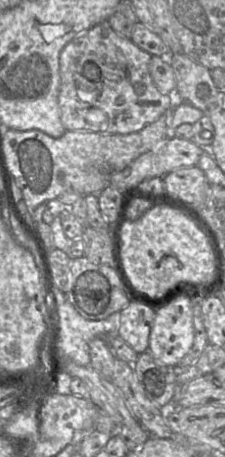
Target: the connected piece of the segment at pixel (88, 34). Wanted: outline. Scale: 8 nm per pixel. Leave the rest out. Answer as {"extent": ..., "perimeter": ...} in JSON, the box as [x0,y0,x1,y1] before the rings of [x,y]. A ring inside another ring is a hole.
{"extent":[58,21,173,134],"perimeter":[[[107,21],[99,23],[69,41],[60,52],[58,105],[67,131],[129,134],[142,129],[166,111],[172,111],[173,98],[156,88],[149,71],[152,55],[130,39],[118,35]]]}

